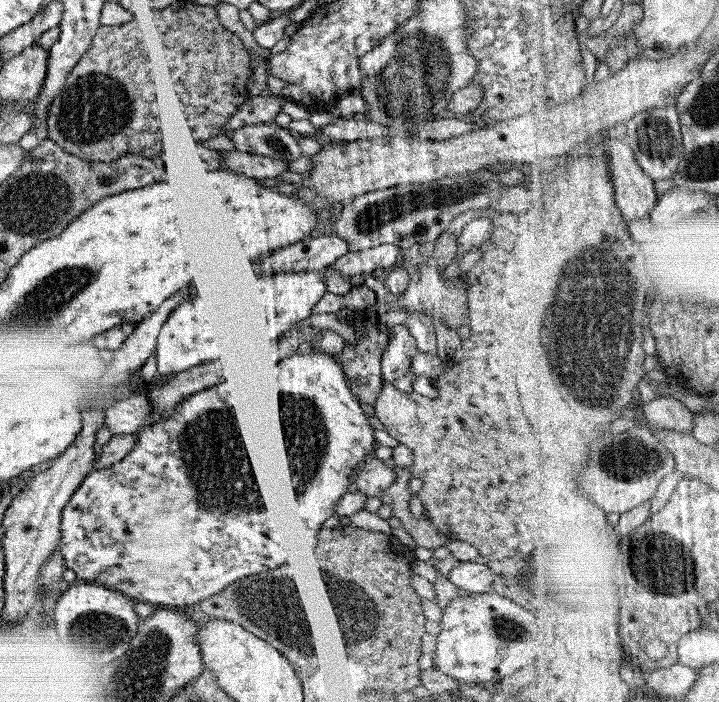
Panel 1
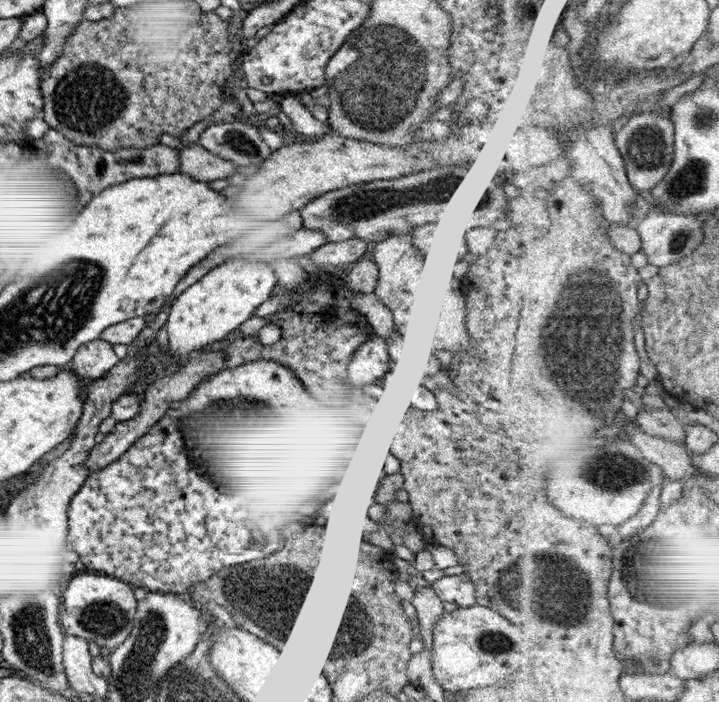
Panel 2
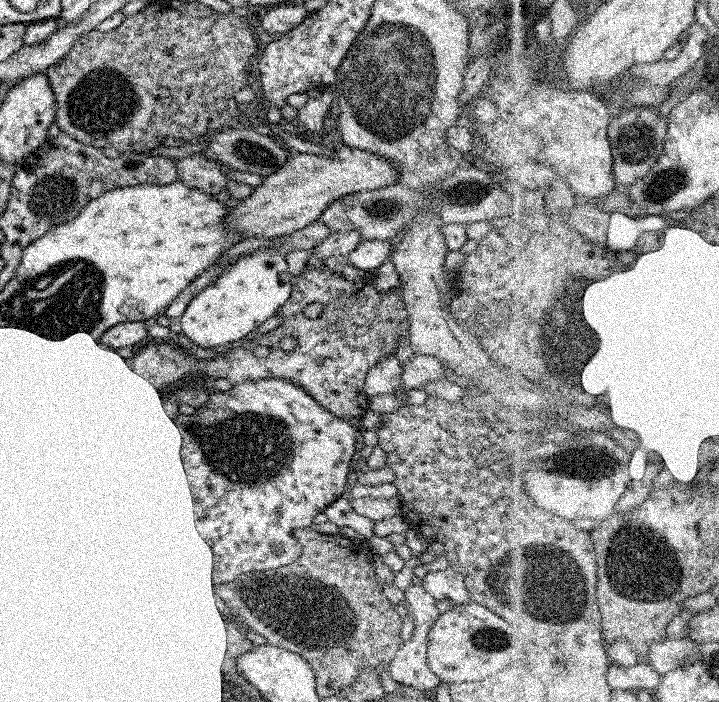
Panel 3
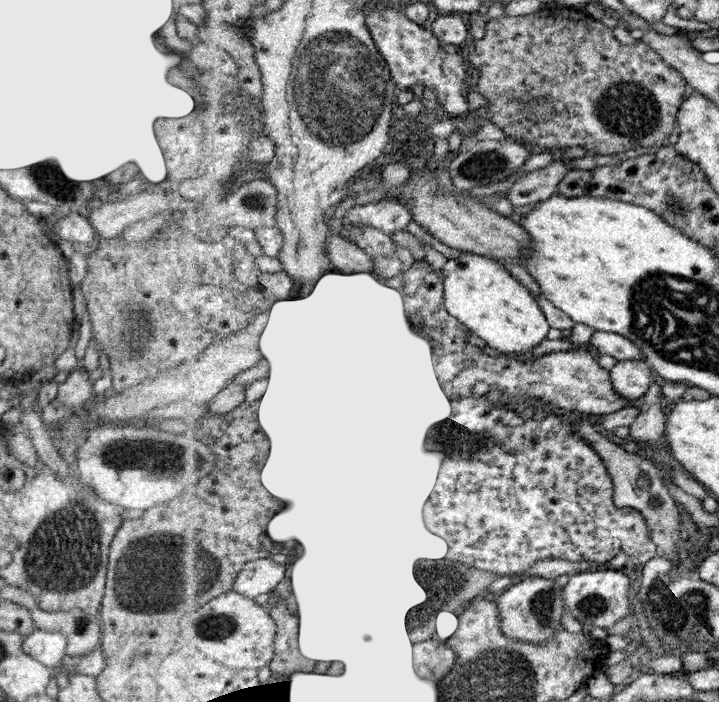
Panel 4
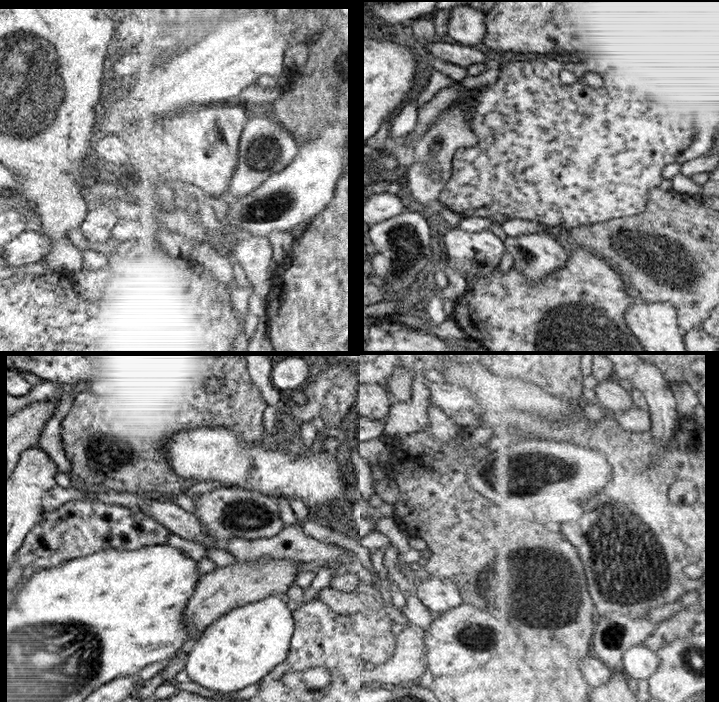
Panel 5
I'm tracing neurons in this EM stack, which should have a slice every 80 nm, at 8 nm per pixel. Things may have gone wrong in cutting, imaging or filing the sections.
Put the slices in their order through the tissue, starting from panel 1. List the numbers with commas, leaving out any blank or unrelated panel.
1, 2, 3, 4, 5

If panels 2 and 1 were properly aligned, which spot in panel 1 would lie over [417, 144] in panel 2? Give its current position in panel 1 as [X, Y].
[448, 143]

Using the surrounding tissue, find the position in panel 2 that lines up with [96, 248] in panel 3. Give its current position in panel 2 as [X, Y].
[93, 247]

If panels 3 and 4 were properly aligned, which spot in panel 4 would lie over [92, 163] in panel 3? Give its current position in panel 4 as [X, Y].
[638, 173]

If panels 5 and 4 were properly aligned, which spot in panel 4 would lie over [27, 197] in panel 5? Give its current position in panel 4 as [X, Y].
[332, 198]

